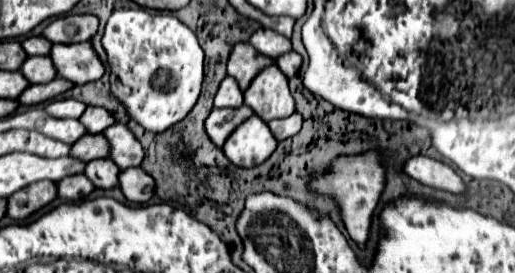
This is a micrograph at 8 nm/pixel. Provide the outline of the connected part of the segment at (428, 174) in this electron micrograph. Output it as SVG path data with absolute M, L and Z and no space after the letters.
M423 155L411 157L405 163L405 173L433 189L449 191L455 195L467 193L467 185L463 183L463 179L449 165L445 165L437 159L431 159L431 157L423 157Z

